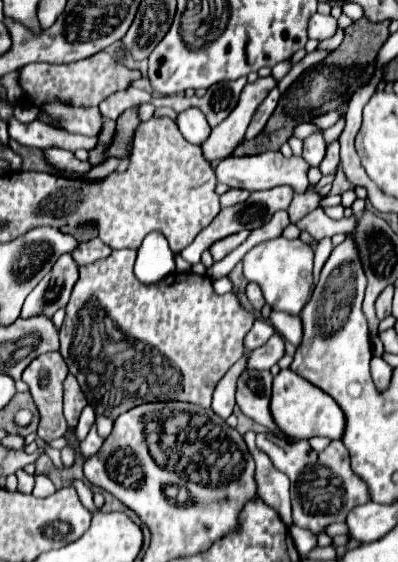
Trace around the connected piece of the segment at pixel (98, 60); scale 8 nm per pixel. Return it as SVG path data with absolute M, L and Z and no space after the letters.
M98 52L86 60L70 62L70 64L28 64L20 72L20 84L28 94L28 102L40 104L44 100L64 100L74 102L78 106L90 104L98 106L106 96L110 96L116 90L124 90L130 86L132 80L136 80L138 74L134 70L128 70L124 64L120 64L114 56L106 52Z

